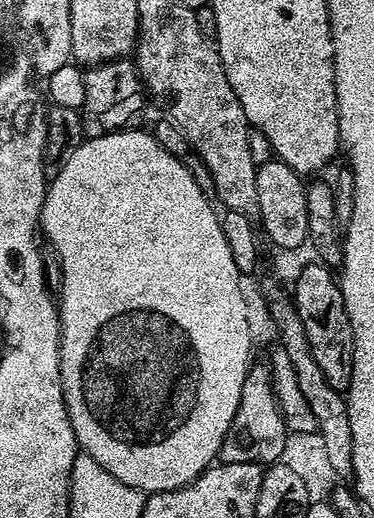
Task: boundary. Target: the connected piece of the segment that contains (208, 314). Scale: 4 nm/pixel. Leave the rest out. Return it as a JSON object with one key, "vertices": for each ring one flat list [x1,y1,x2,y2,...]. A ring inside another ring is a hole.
{"vertices":[[117,130,108,132,105,136,94,136,85,139,84,143,78,146,78,150,74,150,74,154,70,154,70,158,66,158,66,166,55,169,54,175,56,177,53,180,51,177,44,193,44,205,40,211,38,228,46,244,46,239,48,239,49,246,56,251,56,256,60,259,60,292,58,288,58,307,60,309,60,381,62,382,64,405,68,408,70,426,74,426,74,438,79,451,85,456,94,458,94,462,98,462,98,466,102,466,102,470,110,470,110,474,114,474,114,478,118,478,118,482,126,482,126,486,134,486,139,492,151,494,178,490,182,486,189,484,191,480,197,480,207,468,213,467,214,461,220,455,222,442,226,438,226,430,230,430,230,422,234,422,234,414,238,412,238,398,242,398,242,386,246,382,246,374,253,363,254,357,252,357,252,328,248,325,248,304,244,301,244,288,240,285,242,273,238,270,238,266,234,266,234,257,230,255,230,246,226,246,226,234,222,234,220,216,218,212,212,209,213,201,206,194,202,194,202,190,198,190,198,182,194,182,194,174,190,174,190,170,186,170,186,166,182,166,182,162,178,162,178,158,174,158,174,154,167,152,152,137,151,131,128,131]]}

